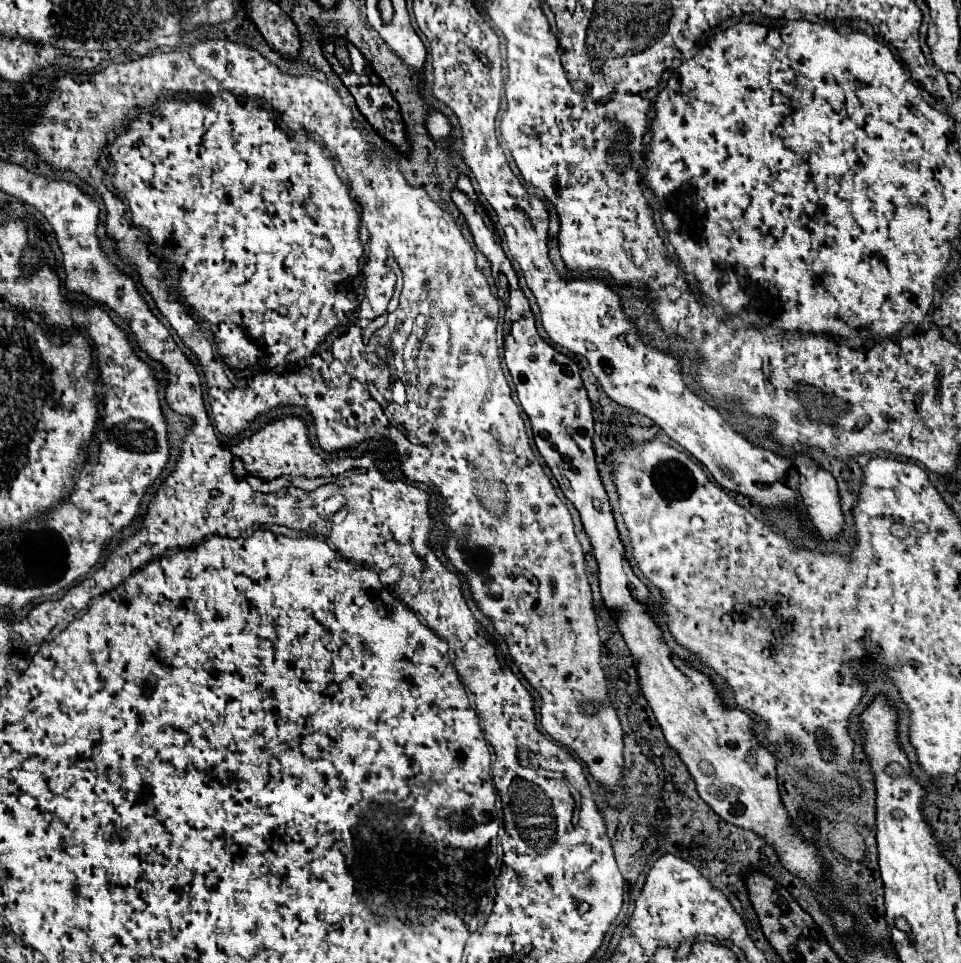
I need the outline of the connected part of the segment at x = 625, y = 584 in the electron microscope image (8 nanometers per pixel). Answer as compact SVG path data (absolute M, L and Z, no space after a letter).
M458 172L452 200L462 212L474 236L476 248L492 262L498 296L506 306L504 360L516 384L520 406L532 422L538 452L546 460L564 496L576 506L580 514L584 532L588 534L592 544L592 554L598 562L598 580L604 606L614 614L616 628L636 660L640 692L652 708L666 742L672 750L678 752L680 760L686 764L688 772L696 782L700 798L708 806L712 806L720 818L724 818L728 824L754 830L756 834L764 836L764 840L776 848L784 868L816 888L816 880L824 872L824 862L822 858L818 858L818 850L790 828L790 818L778 794L776 754L756 740L754 720L746 712L722 706L722 692L714 686L710 676L696 670L690 662L682 660L670 650L670 646L664 642L660 624L654 620L654 612L648 608L650 590L634 574L626 560L612 506L598 474L596 454L592 448L592 408L582 386L576 362L554 350L536 332L530 304L518 286L518 276L502 250L500 236L488 212L484 210L472 188L470 178L464 172Z

